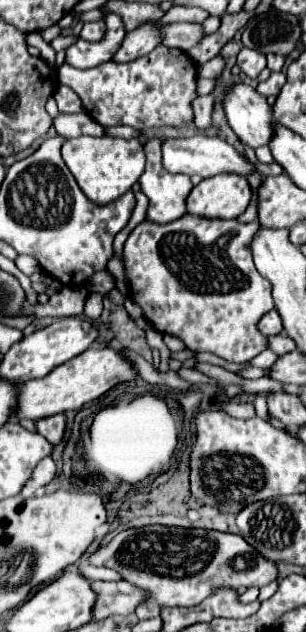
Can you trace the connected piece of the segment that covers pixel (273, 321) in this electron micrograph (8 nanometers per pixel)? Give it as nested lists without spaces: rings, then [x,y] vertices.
[[[277,309],[263,315],[263,319],[259,321],[259,329],[263,335],[279,335],[283,331],[283,323],[279,321]]]

